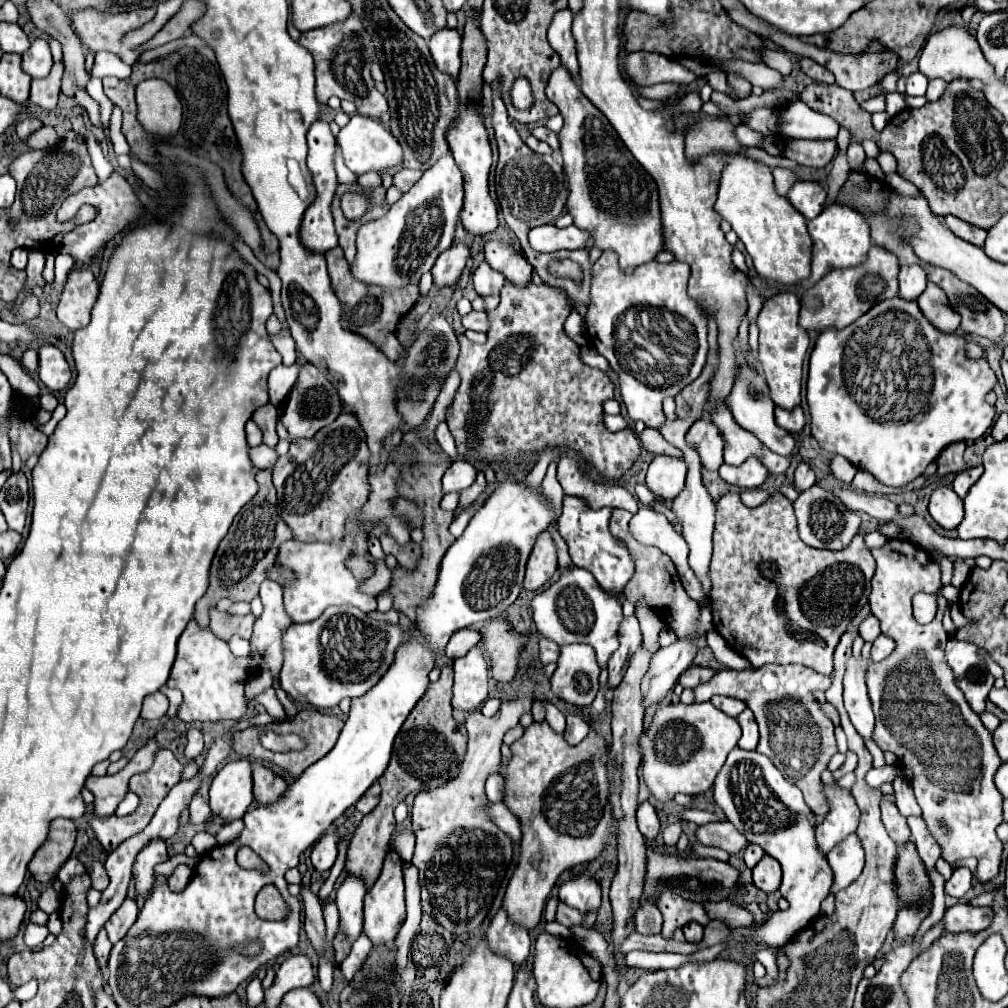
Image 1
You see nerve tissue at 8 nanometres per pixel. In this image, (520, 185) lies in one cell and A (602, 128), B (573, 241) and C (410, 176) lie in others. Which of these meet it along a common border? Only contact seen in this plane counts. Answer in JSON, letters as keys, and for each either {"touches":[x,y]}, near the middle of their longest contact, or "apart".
{"A":{"touches":[567,183]},"B":{"touches":[552,251]},"C":"apart"}

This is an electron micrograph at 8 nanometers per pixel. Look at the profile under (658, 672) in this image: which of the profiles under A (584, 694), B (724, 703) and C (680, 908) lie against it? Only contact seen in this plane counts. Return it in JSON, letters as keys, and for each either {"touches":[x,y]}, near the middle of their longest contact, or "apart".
{"A":"apart","B":"apart","C":"apart"}

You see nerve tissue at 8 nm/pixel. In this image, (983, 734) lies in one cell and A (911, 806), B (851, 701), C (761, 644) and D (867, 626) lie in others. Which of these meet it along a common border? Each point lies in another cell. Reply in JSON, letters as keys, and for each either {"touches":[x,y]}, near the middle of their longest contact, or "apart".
{"A":{"touches":[916,799]},"B":{"touches":[870,700]},"C":{"touches":[873,576]},"D":{"touches":[878,622]}}

